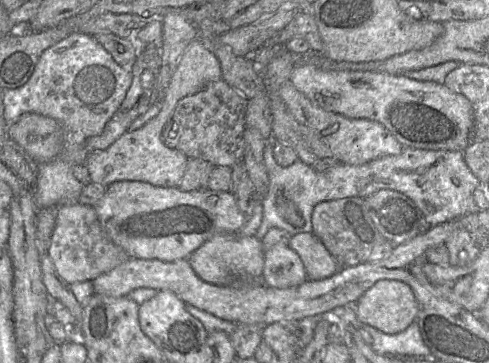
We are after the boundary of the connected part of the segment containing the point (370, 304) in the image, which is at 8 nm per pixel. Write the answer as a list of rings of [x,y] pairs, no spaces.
[[[393,279],[377,281],[354,306],[360,323],[391,335],[406,330],[419,311],[412,288]]]

